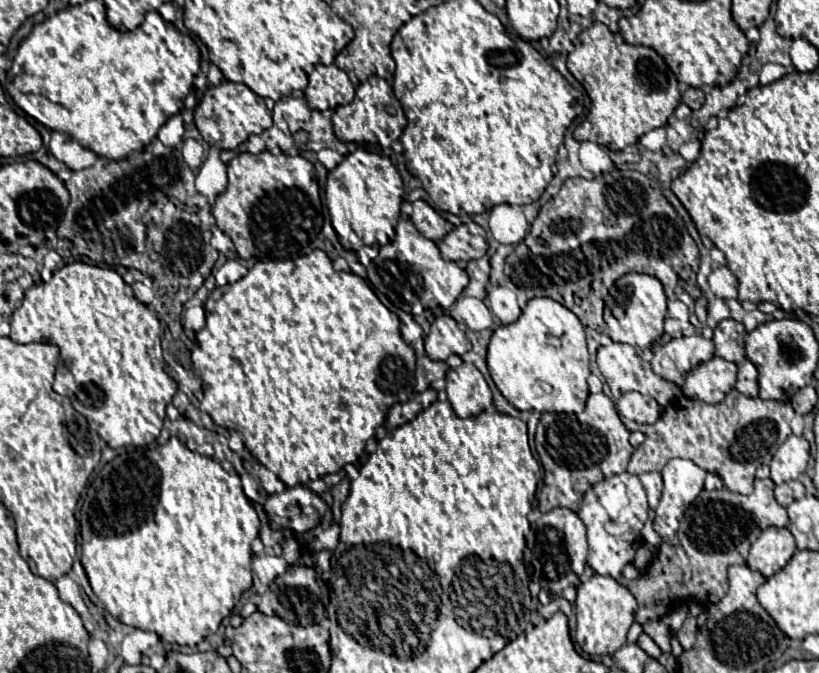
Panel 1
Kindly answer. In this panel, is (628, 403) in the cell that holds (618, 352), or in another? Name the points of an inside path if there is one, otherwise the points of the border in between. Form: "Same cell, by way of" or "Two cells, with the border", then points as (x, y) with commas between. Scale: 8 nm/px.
Two cells, with the border (614, 401), (618, 400), (624, 393), (637, 391), (642, 395), (652, 397), (661, 406)

